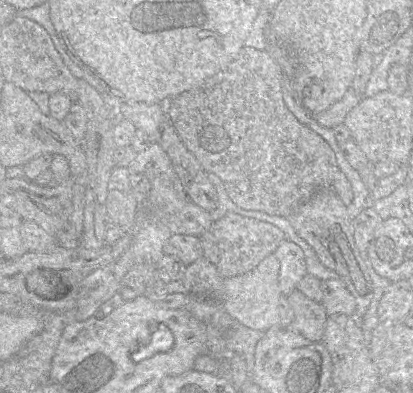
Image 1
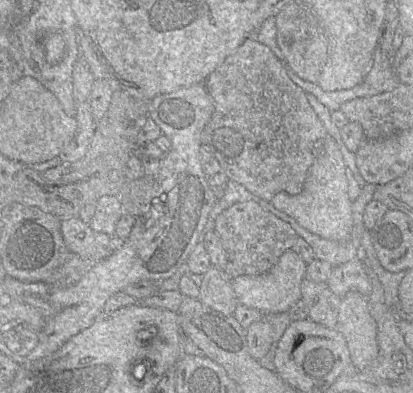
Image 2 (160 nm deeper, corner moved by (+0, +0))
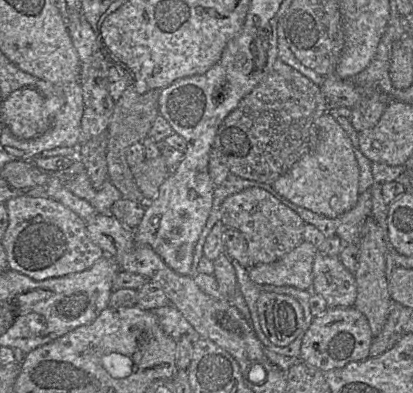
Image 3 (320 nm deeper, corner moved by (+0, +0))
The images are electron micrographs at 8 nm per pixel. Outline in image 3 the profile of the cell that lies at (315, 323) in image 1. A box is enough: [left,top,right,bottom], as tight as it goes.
[311,252,357,308]

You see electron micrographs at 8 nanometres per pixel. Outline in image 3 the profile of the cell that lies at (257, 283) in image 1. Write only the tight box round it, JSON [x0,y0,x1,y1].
[248,240,317,290]

